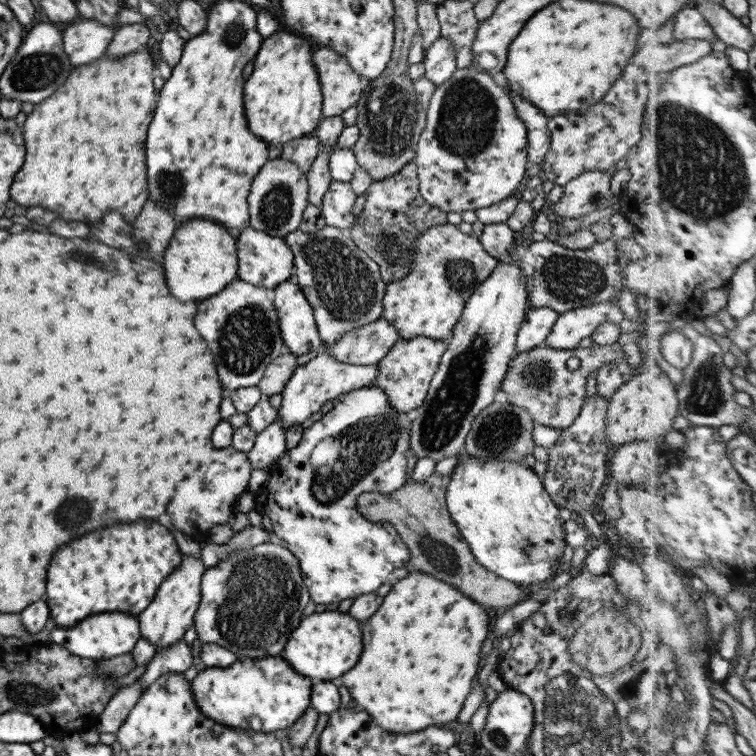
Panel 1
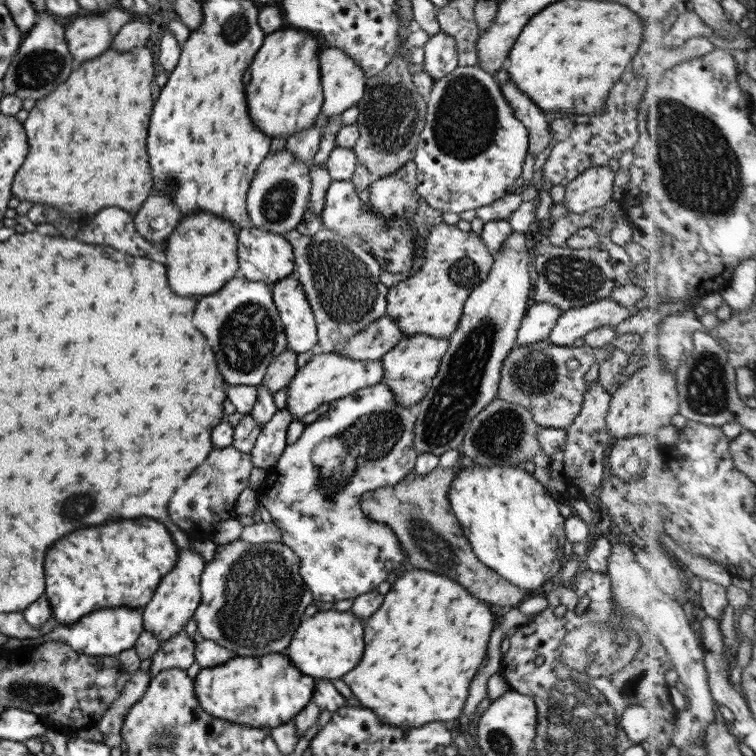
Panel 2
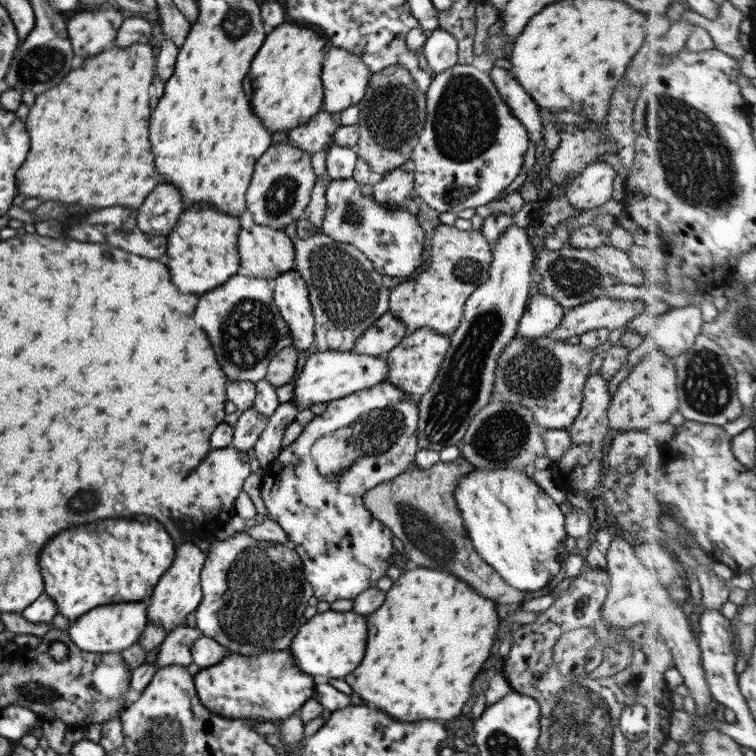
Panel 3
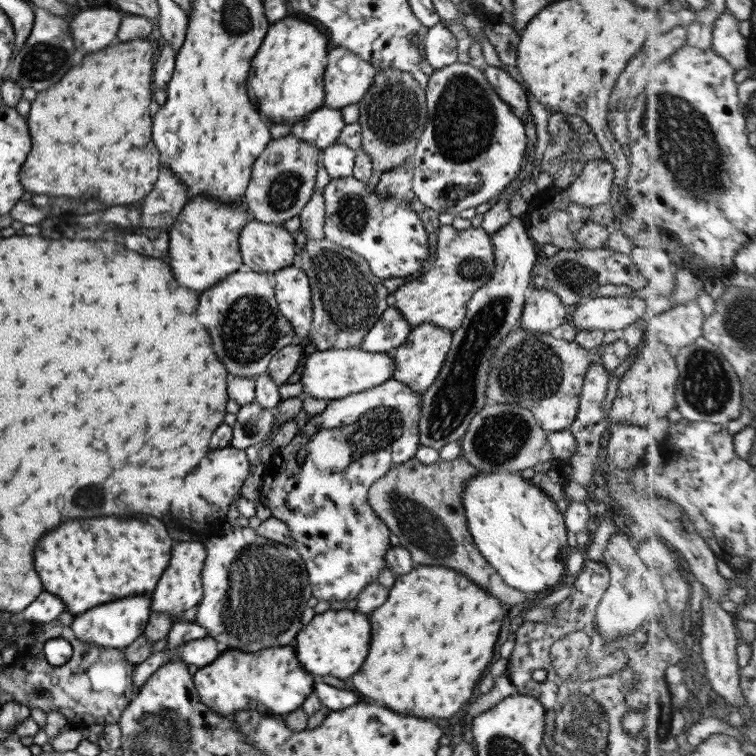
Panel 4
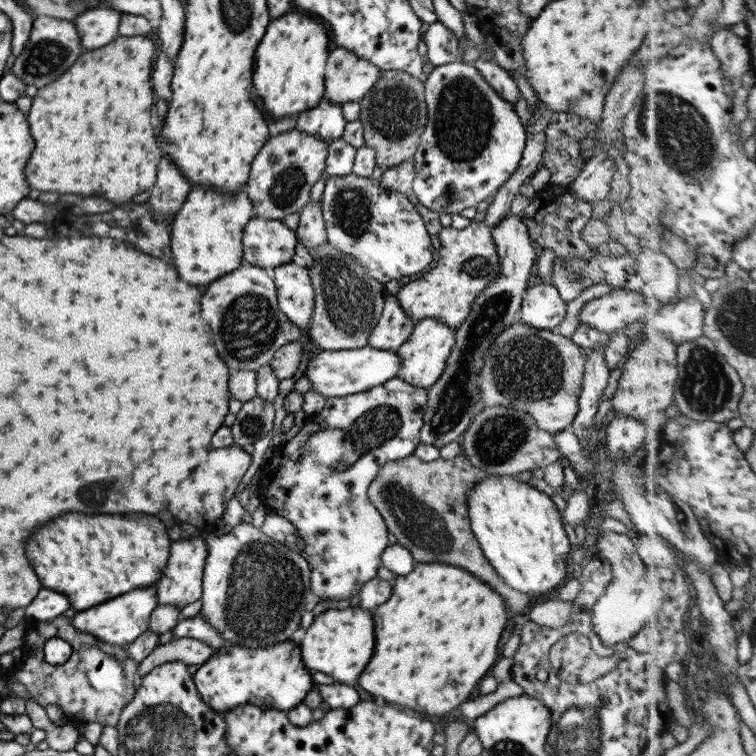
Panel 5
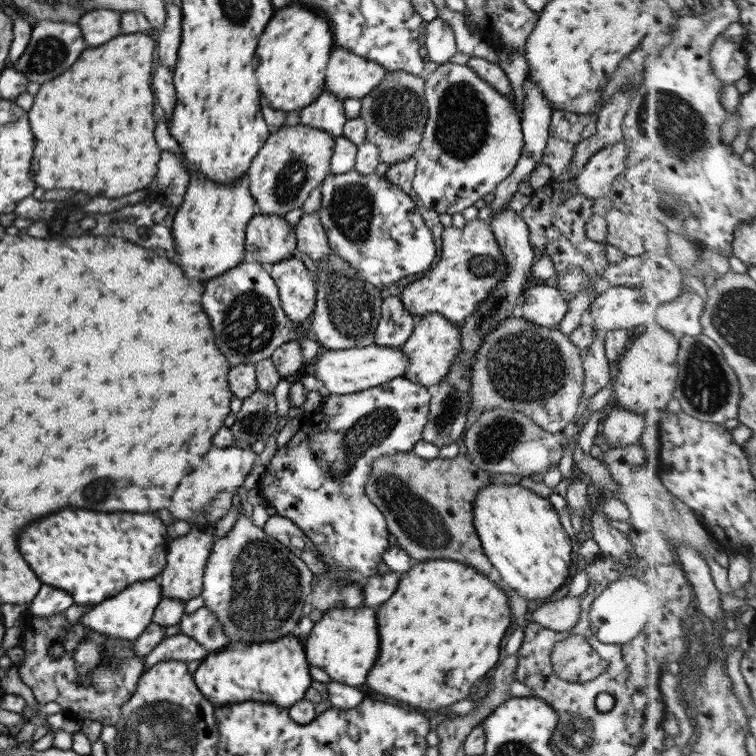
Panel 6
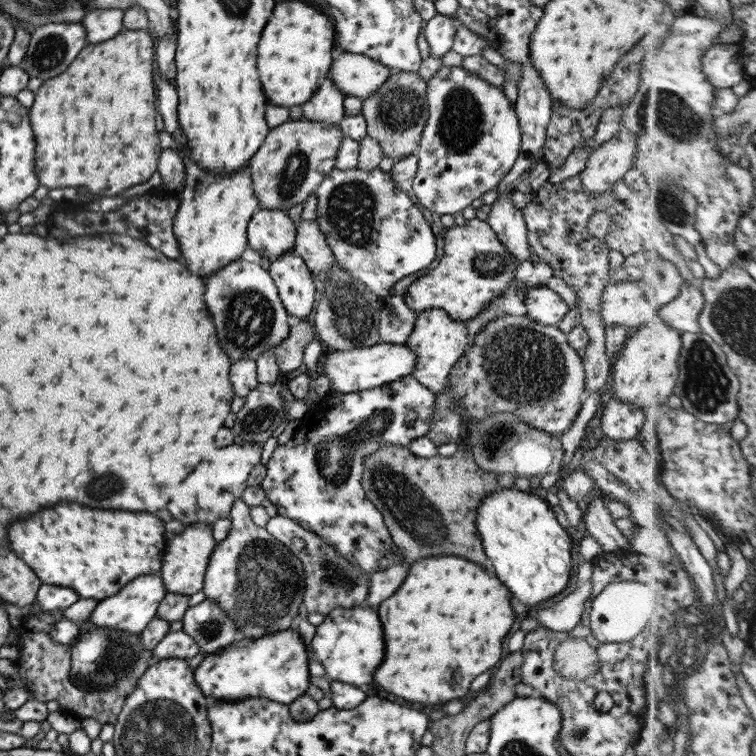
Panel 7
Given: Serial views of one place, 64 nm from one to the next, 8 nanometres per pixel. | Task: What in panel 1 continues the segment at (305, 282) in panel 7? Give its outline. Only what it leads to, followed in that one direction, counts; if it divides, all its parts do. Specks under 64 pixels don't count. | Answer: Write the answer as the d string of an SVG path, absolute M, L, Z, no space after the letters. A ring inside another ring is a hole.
M288 279L277 284L272 291L272 303L285 351L296 357L311 350L321 351L322 342L317 334L312 308L298 284Z

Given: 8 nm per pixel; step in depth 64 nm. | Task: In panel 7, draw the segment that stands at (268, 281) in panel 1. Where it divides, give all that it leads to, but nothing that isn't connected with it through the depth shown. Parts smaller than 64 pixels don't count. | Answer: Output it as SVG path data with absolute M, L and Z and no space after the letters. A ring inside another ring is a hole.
M257 209L246 225L246 247L255 250L259 258L273 261L292 251L295 228L286 211Z

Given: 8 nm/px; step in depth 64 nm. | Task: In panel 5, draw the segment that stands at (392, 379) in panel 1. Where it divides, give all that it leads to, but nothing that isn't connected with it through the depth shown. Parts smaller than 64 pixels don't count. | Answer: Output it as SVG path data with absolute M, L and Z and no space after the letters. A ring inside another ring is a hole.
M427 318L416 321L407 340L395 350L400 359L399 371L396 377L417 388L428 389L443 373L446 359L451 353L451 347L455 343L455 329L435 320Z

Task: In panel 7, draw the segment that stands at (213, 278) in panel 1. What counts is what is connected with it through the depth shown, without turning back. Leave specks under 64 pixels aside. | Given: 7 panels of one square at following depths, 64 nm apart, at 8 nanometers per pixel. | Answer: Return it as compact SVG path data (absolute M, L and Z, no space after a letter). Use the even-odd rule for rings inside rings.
M162 122L155 124L160 149L175 150L185 169L185 185L181 190L181 199L178 200L172 232L179 252L187 262L187 270L195 276L209 276L239 259L247 246L246 225L259 206L251 190L249 166L243 166L229 176L215 176L211 172L205 172L193 163L189 152L184 153L181 145L175 142L162 126Z

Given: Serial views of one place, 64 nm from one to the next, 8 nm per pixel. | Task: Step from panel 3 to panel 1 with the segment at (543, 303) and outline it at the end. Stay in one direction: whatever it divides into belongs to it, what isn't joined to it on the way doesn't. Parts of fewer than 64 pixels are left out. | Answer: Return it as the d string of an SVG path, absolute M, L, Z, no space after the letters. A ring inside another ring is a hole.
M527 308L516 334L516 352L527 352L542 344L557 315L551 308Z

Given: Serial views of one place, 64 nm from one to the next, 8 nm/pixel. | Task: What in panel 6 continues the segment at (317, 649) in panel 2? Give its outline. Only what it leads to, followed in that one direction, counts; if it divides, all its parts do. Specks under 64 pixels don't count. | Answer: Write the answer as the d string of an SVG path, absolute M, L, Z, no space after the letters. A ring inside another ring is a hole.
M363 606L327 610L319 622L313 624L303 642L303 650L307 664L321 668L331 680L352 687L363 684L363 678L377 656L377 628L373 610Z

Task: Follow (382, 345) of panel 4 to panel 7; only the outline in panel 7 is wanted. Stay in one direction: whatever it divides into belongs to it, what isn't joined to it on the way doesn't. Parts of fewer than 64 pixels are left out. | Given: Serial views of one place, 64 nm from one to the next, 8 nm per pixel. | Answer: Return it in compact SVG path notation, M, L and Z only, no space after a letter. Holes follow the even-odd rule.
M387 295L380 300L377 334L381 343L405 344L412 331L416 313L409 310L400 295Z

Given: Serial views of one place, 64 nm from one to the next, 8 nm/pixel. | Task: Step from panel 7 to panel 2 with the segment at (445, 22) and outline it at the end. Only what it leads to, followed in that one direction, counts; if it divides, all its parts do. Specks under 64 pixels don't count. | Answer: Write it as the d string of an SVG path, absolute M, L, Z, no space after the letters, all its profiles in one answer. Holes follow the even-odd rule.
M441 30L433 36L429 36L422 47L422 70L433 81L443 78L457 66L455 40Z

